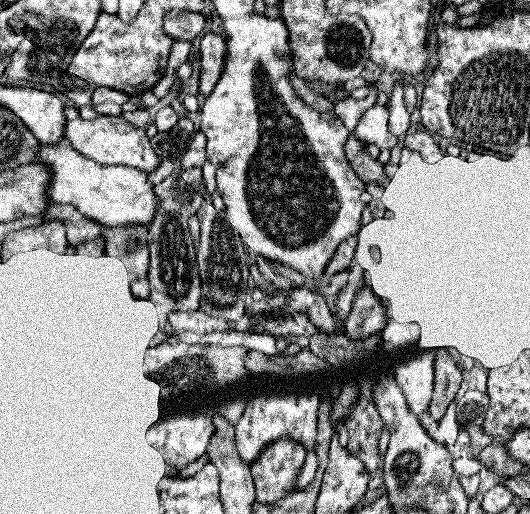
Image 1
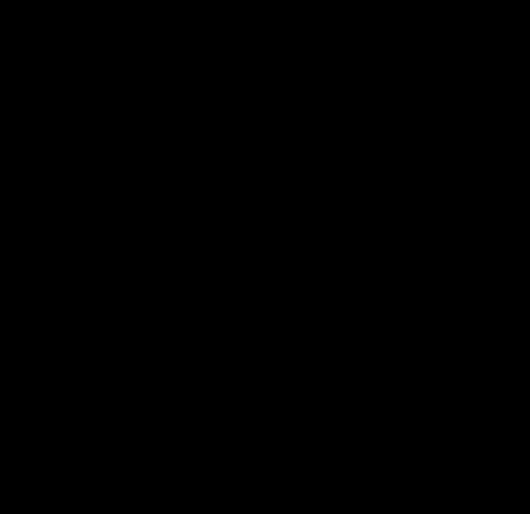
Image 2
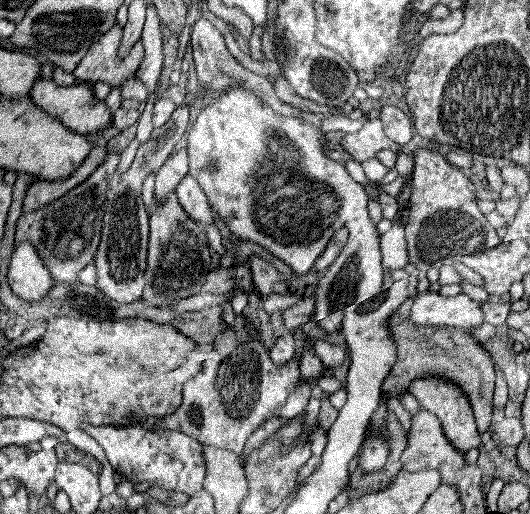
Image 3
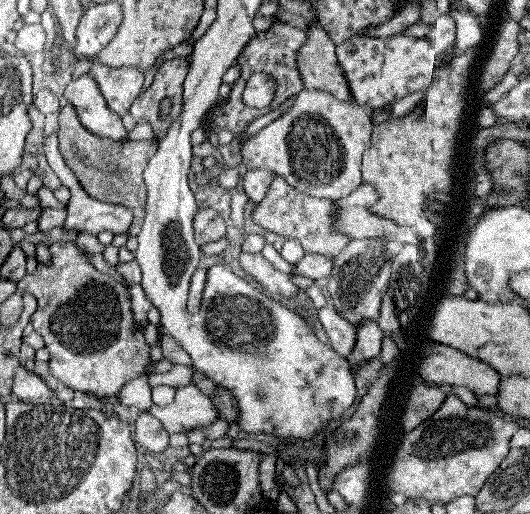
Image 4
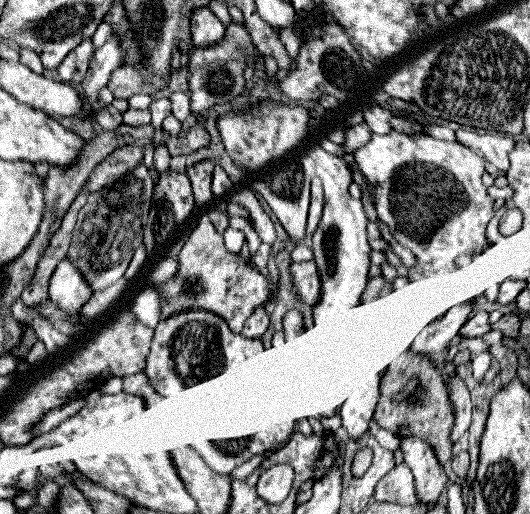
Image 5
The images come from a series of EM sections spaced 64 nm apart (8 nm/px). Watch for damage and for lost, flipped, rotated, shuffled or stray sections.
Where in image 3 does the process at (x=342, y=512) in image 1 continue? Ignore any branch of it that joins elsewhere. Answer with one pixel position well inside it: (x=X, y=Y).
(x=343, y=499)

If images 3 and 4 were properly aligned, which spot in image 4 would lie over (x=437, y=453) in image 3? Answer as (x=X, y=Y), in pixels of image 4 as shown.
(x=108, y=80)

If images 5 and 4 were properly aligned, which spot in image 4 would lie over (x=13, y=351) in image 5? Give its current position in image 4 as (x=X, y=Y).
(x=485, y=143)

